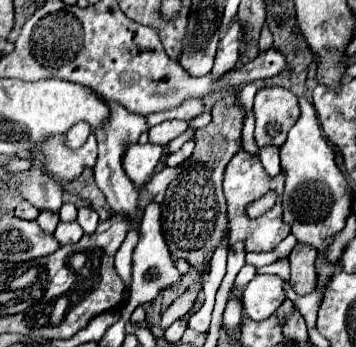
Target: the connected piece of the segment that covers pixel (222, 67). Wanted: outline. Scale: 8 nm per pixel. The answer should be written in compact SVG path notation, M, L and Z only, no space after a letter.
M235 19L219 41L215 65L211 71L213 77L221 77L223 73L227 73L229 69L233 69L241 63L241 39L243 39L243 25L239 19Z

